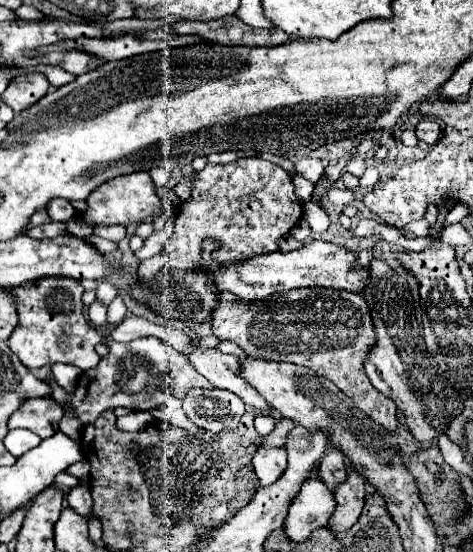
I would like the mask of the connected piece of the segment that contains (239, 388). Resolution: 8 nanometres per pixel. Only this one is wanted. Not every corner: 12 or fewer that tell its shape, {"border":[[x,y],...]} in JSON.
{"border":[[216,348],[186,356],[216,388],[234,392],[248,406],[272,410],[240,378],[238,356]]}

